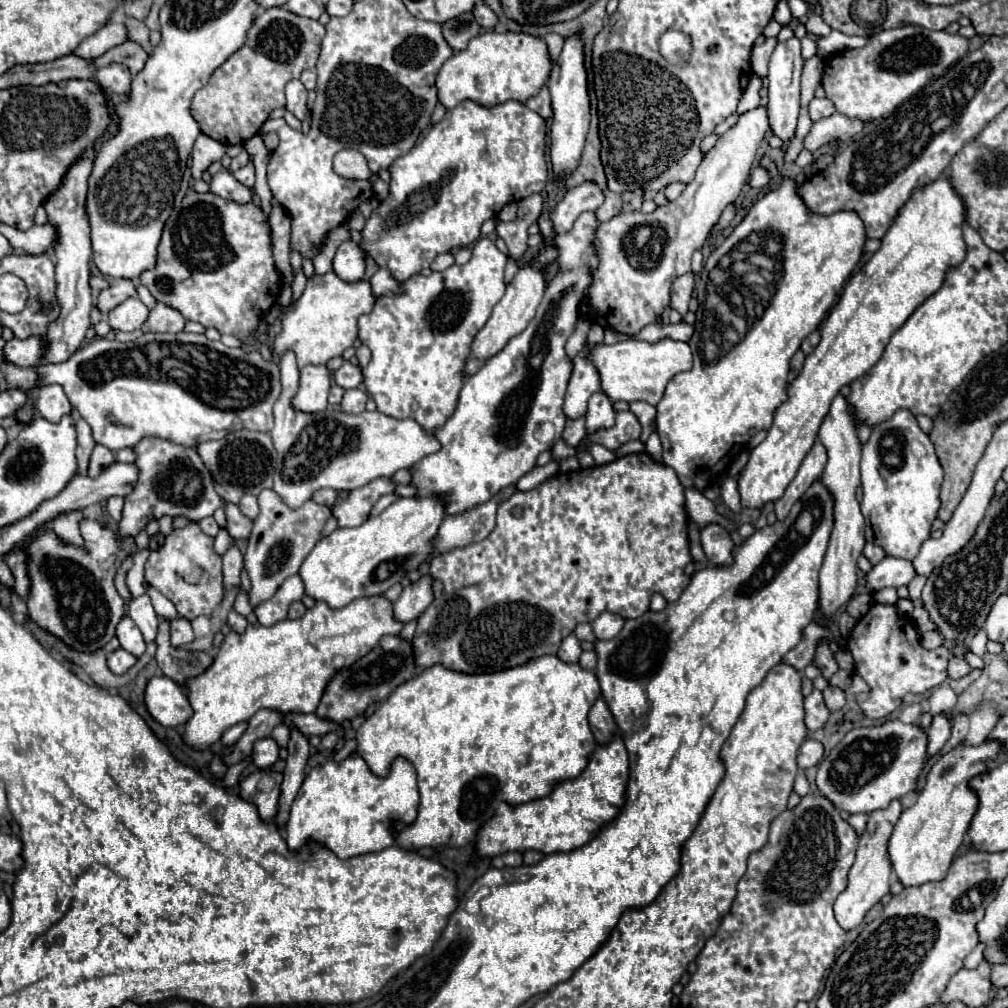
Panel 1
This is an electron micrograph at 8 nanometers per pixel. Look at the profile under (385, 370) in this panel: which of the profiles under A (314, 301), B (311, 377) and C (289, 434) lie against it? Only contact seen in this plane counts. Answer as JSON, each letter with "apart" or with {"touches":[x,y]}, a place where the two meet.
{"A":{"touches":[363,314]},"B":"apart","C":{"touches":[404,418]}}

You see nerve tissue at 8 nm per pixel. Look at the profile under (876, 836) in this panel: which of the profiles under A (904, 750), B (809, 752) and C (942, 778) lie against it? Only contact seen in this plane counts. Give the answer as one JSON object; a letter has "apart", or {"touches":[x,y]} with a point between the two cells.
{"A":{"touches":[886,806]},"B":"apart","C":{"touches":[889,839]}}

